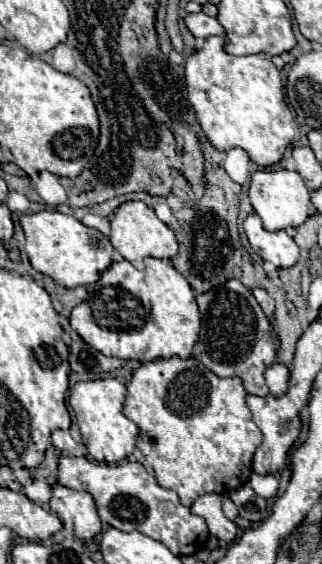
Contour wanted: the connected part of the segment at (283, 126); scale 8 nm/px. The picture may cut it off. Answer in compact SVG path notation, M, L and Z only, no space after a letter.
M210 36L186 58L184 68L184 80L186 80L186 92L188 100L196 112L198 124L208 138L208 142L220 150L226 152L230 148L242 148L248 152L250 160L262 168L272 166L280 162L284 156L284 150L300 140L300 130L292 118L292 112L288 110L284 102L282 92L282 78L278 68L272 64L272 58L268 54L256 54L256 56L234 56L224 52L224 38L222 36Z

